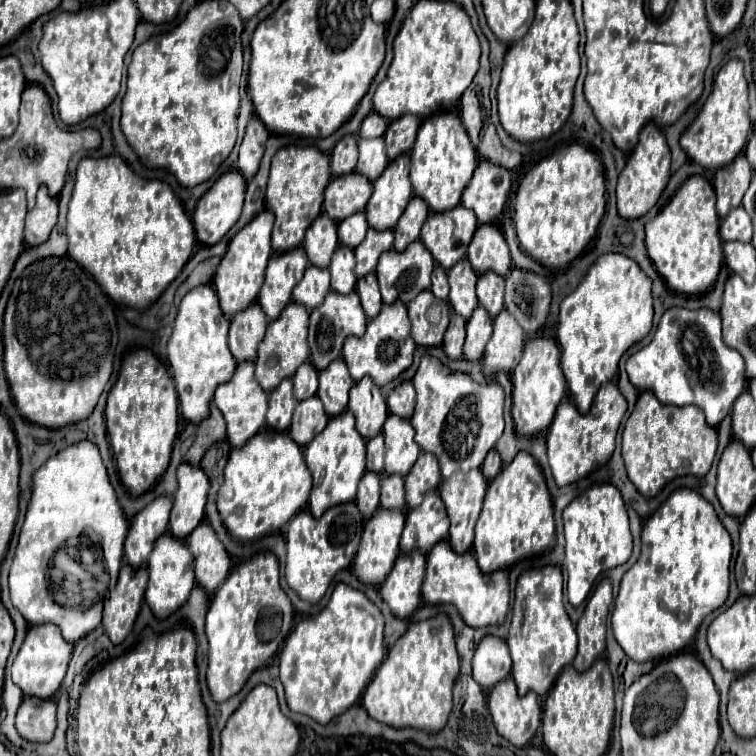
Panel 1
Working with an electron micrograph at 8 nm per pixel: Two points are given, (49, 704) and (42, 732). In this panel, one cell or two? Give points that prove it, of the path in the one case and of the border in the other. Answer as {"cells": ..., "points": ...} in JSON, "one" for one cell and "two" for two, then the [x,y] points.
{"cells":"one","points":[[38,726]]}

